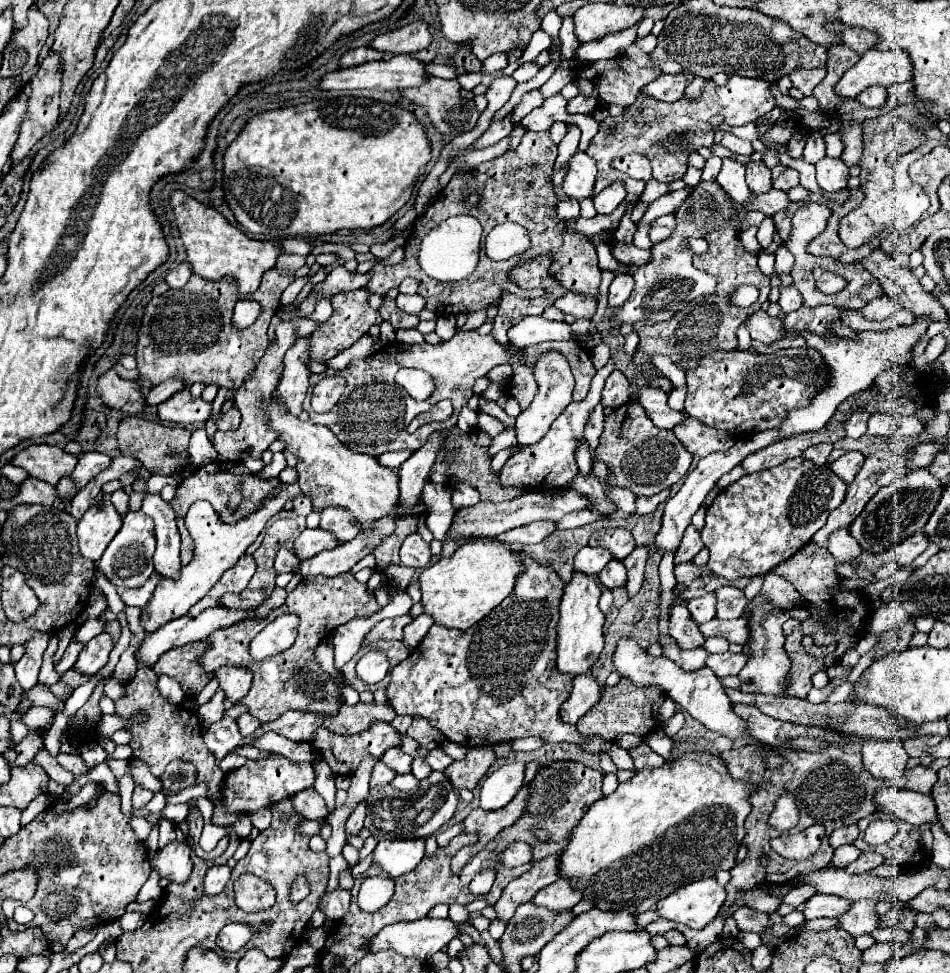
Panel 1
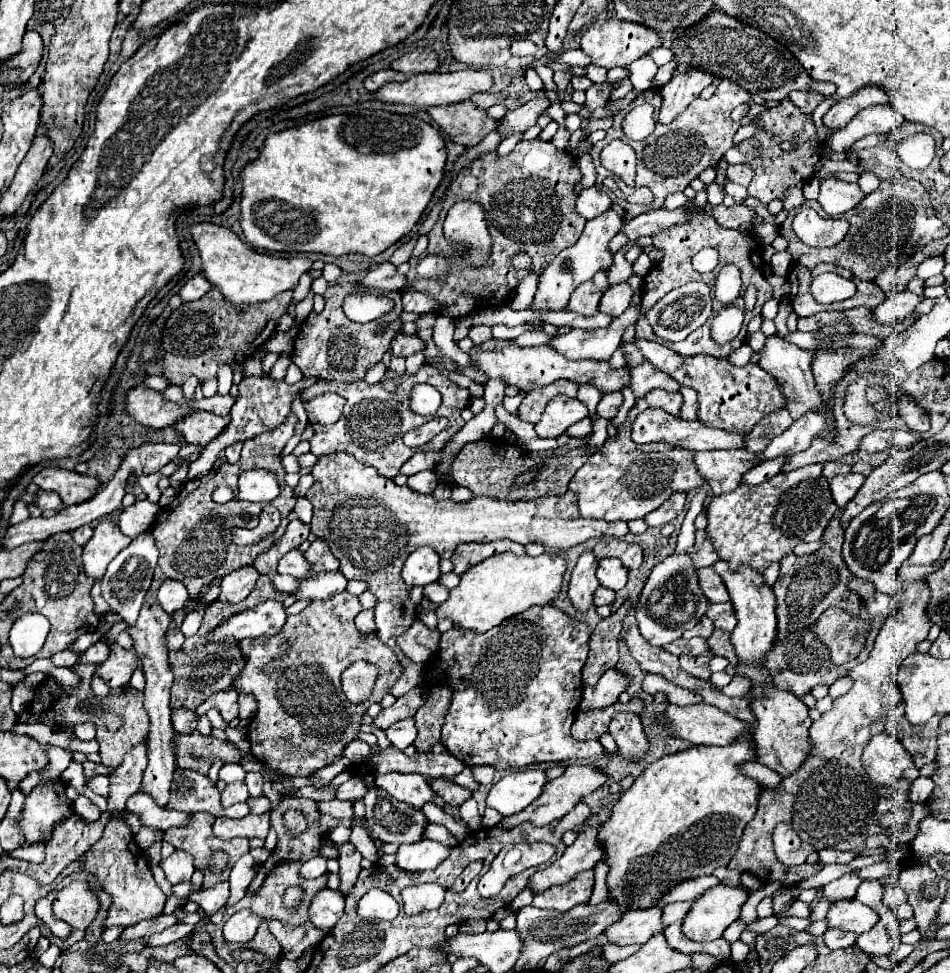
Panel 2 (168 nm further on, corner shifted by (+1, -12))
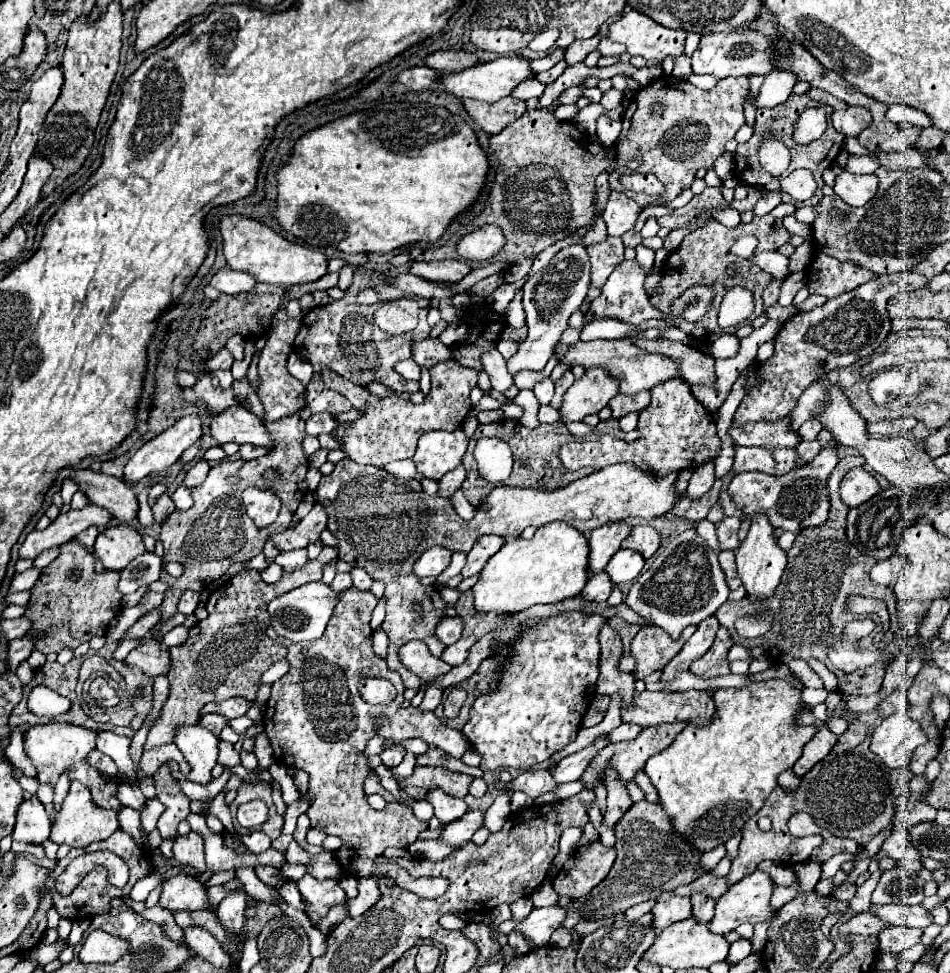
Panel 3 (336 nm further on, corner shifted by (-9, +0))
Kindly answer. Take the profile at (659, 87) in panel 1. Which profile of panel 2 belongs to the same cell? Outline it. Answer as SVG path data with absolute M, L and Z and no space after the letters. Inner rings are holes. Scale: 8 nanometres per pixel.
M688 70L676 78L672 78L668 84L660 88L662 94L662 116L664 124L670 124L678 114L682 114L692 100L700 96L700 92L712 84L714 76L700 72L700 70Z

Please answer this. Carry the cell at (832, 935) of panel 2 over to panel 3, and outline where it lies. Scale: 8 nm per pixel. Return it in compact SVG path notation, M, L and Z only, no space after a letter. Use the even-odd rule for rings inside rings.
M862 912L840 926L840 932L846 934L862 934L862 936L878 936L888 924L880 920L878 916L872 916L872 912Z

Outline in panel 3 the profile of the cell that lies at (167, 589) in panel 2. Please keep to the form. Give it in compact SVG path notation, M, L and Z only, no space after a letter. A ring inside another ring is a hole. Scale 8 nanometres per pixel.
M184 592L180 598L180 604L178 604L178 612L186 614L186 616L194 614L194 610L198 606L198 598L200 598L198 592Z

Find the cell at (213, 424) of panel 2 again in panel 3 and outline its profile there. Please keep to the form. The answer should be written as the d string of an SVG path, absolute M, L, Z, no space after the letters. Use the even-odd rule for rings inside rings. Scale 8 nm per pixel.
M234 406L212 416L210 432L220 444L226 444L226 442L254 444L266 450L272 450L274 446L274 438L266 432L264 422L254 412L242 406Z

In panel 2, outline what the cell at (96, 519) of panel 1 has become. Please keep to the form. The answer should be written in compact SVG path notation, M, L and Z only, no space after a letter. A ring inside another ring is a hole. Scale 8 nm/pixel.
M100 520L98 526L94 528L94 536L86 546L82 548L82 562L84 562L84 572L90 578L102 578L106 572L106 564L130 544L130 538L120 532L116 522L112 520Z

